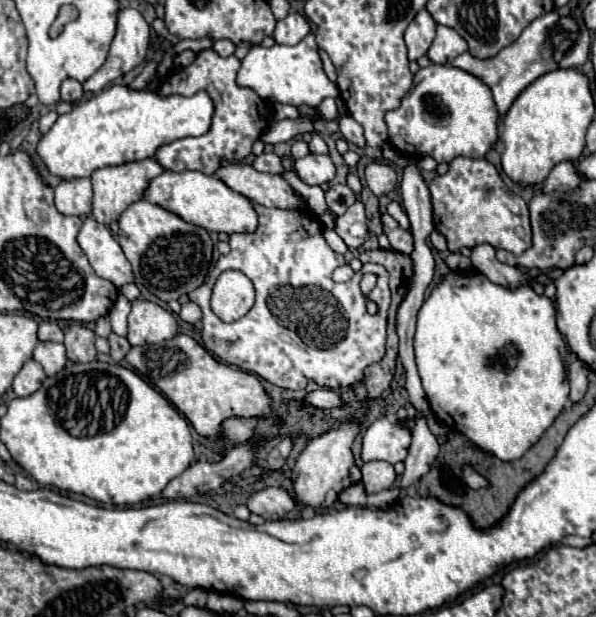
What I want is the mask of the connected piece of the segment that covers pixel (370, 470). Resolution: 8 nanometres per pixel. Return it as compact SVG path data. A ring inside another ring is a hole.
M370 461L362 465L362 483L366 495L374 495L384 489L390 489L394 479L396 479L394 467L386 461Z

